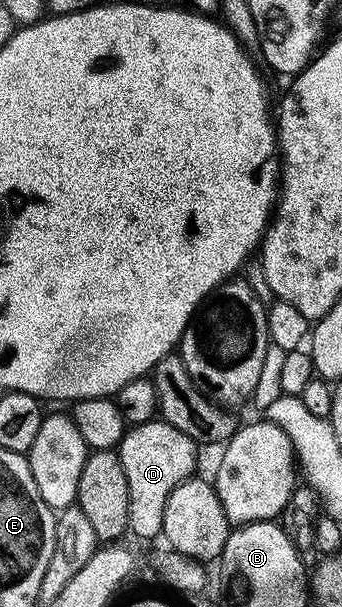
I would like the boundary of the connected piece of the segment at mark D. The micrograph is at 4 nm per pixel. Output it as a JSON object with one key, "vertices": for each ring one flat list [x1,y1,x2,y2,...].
{"vertices":[[160,419,132,426,126,432,119,446,119,456,130,491,130,534,134,533,137,537,162,536,163,511,167,507,167,499,171,491,179,487,179,483,188,481,198,472,197,452,197,442,187,439,183,431]]}

